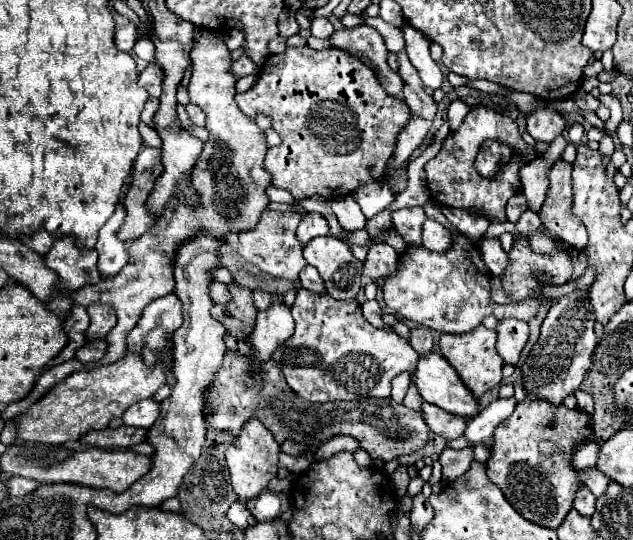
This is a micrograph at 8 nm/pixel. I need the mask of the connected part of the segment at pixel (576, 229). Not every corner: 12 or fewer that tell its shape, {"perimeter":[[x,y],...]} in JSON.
{"perimeter":[[558,161],[540,209],[542,225],[582,249],[586,227],[572,213],[572,165]]}

